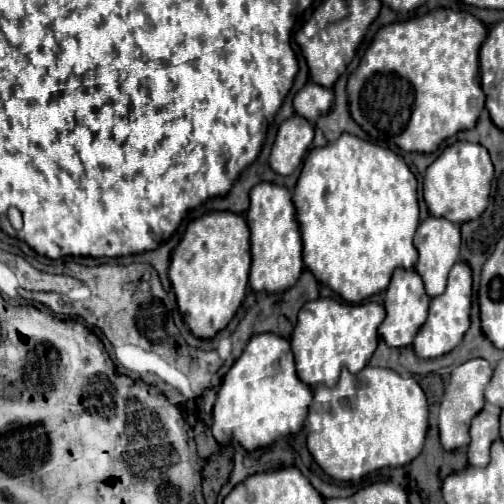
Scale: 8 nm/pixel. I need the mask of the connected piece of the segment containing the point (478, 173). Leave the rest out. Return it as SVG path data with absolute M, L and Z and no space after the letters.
M455 142L443 150L443 154L427 168L423 180L423 198L433 216L447 216L455 224L463 224L479 218L489 204L493 180L493 164L489 152L481 144Z

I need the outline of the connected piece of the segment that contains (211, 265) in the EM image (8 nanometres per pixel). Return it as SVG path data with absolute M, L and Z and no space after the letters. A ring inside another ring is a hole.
M211 212L187 226L171 258L169 280L177 296L179 312L195 338L215 338L239 310L247 292L249 248L249 226L241 214Z

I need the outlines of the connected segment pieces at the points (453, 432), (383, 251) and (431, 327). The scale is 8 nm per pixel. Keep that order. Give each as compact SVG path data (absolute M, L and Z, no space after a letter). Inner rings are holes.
M481 358L469 360L451 372L451 378L449 378L447 390L441 400L441 408L439 408L439 434L441 434L441 446L445 450L459 450L469 444L469 426L471 426L471 420L485 406L483 392L485 392L485 386L489 384L491 376L493 376L491 364Z
M343 134L323 148L313 148L303 162L299 182L293 190L293 204L297 210L305 268L317 282L329 286L345 302L359 304L371 298L387 288L397 268L413 268L417 262L417 250L413 246L413 234L419 226L417 180L403 158L389 148L375 146L351 134Z
M457 262L449 272L445 292L433 298L429 304L429 318L413 340L415 354L423 360L433 360L451 352L463 340L463 334L469 328L469 310L471 310L471 270L465 262Z

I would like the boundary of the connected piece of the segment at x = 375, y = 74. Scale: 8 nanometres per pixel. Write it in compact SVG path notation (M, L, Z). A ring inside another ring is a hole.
M449 8L379 28L347 82L353 120L381 144L389 140L405 152L437 152L443 140L473 128L485 106L479 78L479 48L485 38L481 20Z

